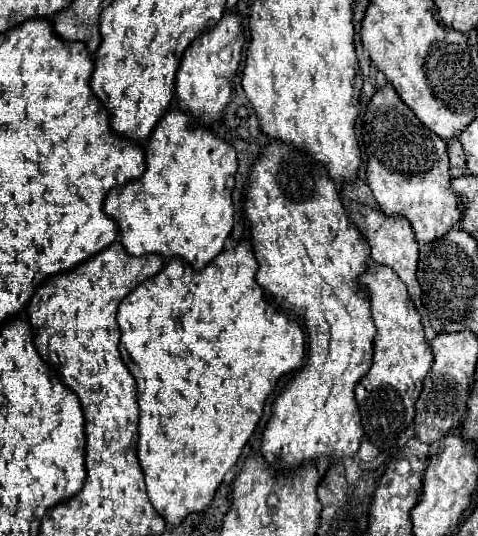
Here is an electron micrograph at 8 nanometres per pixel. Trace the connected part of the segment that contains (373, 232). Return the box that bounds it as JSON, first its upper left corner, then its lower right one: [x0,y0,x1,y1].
[351,206,421,304]

